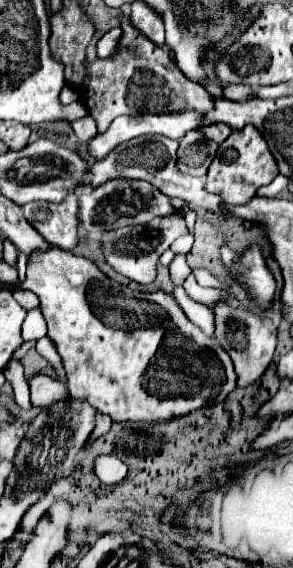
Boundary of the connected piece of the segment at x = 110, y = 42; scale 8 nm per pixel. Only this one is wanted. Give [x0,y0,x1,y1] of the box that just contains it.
[97,27,121,59]

